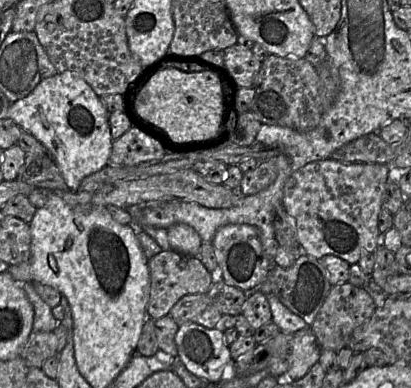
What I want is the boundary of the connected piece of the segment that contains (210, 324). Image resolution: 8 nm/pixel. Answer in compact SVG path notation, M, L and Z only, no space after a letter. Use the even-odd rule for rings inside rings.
M192 294L179 299L170 310L169 316L178 326L190 322L213 329L222 314L207 294Z

